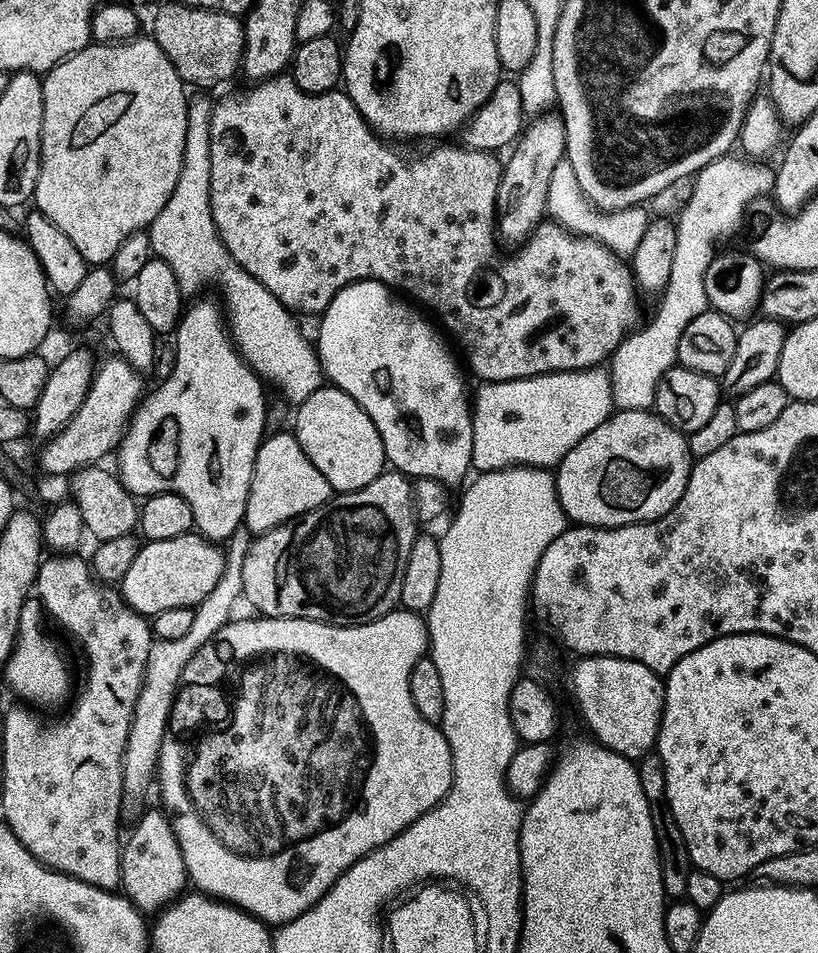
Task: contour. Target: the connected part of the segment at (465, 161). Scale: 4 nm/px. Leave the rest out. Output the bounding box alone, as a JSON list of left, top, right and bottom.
[208,74,641,382]

